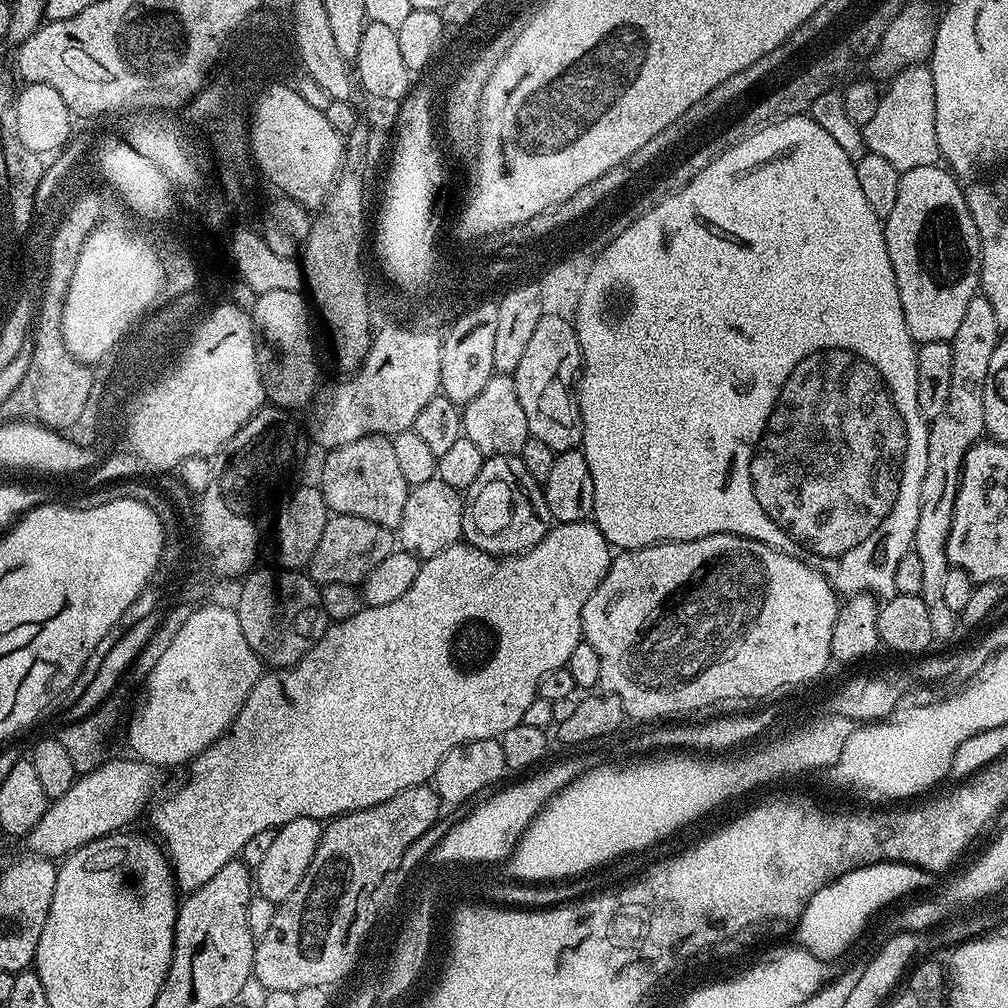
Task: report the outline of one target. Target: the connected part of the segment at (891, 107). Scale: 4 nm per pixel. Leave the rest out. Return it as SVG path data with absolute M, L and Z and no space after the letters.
M923 63L914 64L910 68L904 68L891 77L892 85L883 89L880 105L874 113L874 118L870 118L868 124L863 125L865 149L878 158L886 158L890 166L897 168L900 173L909 172L918 166L939 165L942 157L940 147L934 134L934 118L936 117L936 99L934 98L934 78L931 67Z

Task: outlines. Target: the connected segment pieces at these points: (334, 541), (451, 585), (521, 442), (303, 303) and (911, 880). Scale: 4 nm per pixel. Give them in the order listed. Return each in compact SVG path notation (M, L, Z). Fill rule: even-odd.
M329 515L326 530L322 530L322 539L318 541L318 550L314 550L314 558L306 565L307 575L317 585L323 586L330 582L359 585L394 551L393 529L378 526L378 522L366 522L366 518L353 516Z
M588 520L549 527L542 542L518 556L492 556L478 550L473 544L457 542L442 550L442 554L434 554L421 563L418 578L414 578L414 586L410 586L402 598L389 602L387 606L366 606L354 614L354 618L329 623L320 641L298 663L290 668L265 671L254 690L250 690L231 728L191 761L187 769L188 781L169 800L161 799L151 809L151 831L172 861L177 889L184 894L197 892L206 882L210 882L210 878L214 878L214 874L218 874L218 870L222 870L222 866L237 859L243 853L246 842L250 842L250 838L254 838L254 834L259 834L261 830L278 829L286 822L303 816L327 822L337 816L345 816L347 812L378 806L402 790L427 785L435 777L444 755L452 748L471 740L497 739L504 736L510 726L522 723L526 706L538 699L536 691L542 678L550 674L550 670L565 667L570 654L574 654L574 646L581 644L582 610L586 606L586 598L598 590L598 582L606 578L613 559L613 549L606 542L602 530L598 530L595 522Z
M493 374L490 382L482 386L482 394L462 408L462 432L484 452L485 457L515 456L530 439L526 410L522 410L522 402L518 402L516 381L511 375Z
M272 290L257 295L256 305L250 309L259 339L272 348L284 352L284 360L263 369L266 396L275 407L285 410L307 409L318 391L316 384L316 344L312 341L312 324L308 321L310 304L299 291Z
M881 862L878 864L868 864L864 868L855 868L853 872L847 872L844 876L839 876L837 880L831 880L826 887L822 890L818 890L815 892L810 899L808 900L807 906L805 906L804 911L800 913L798 917L798 923L800 925L796 928L796 936L798 939L799 947L804 948L806 951L812 952L814 955L818 957L818 959L822 959L827 962L834 961L835 956L840 956L844 951L847 950L848 947L851 946L852 943L856 940L856 935L859 934L860 931L867 929L869 927L869 921L872 920L874 916L878 912L881 911L885 906L891 905L891 900L896 900L899 896L904 896L907 892L912 892L915 888L924 888L928 884L928 880L930 880L929 873L925 872L923 868L915 868L912 864L894 864L891 862Z

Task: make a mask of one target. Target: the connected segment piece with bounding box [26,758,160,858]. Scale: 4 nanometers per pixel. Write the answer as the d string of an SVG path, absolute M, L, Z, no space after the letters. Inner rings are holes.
M109 758L94 770L83 773L76 779L74 786L62 794L62 798L49 803L42 822L38 822L38 826L34 826L34 830L26 837L29 853L63 858L83 848L91 840L99 840L102 836L111 836L127 829L124 827L134 823L143 814L144 807L146 812L157 799L156 787L160 784L157 765L147 764L139 758L116 759Z

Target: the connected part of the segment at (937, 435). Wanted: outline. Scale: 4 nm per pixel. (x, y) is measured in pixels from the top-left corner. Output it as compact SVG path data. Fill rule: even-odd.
M983 294L970 298L966 314L958 326L958 334L950 341L954 354L954 366L950 374L950 398L946 398L946 410L931 420L928 426L928 453L926 454L926 478L922 478L922 494L918 510L918 526L914 551L922 558L922 590L920 595L930 610L930 626L937 641L948 640L958 629L958 613L946 606L944 597L946 574L949 570L946 554L946 538L950 534L950 522L954 518L954 498L958 494L962 466L966 450L985 435L984 387L986 370L997 344L1002 339L998 318L994 318L994 306Z

